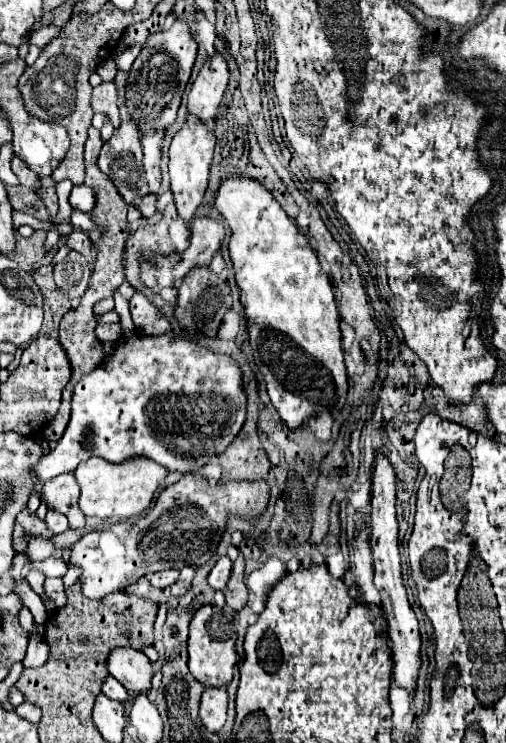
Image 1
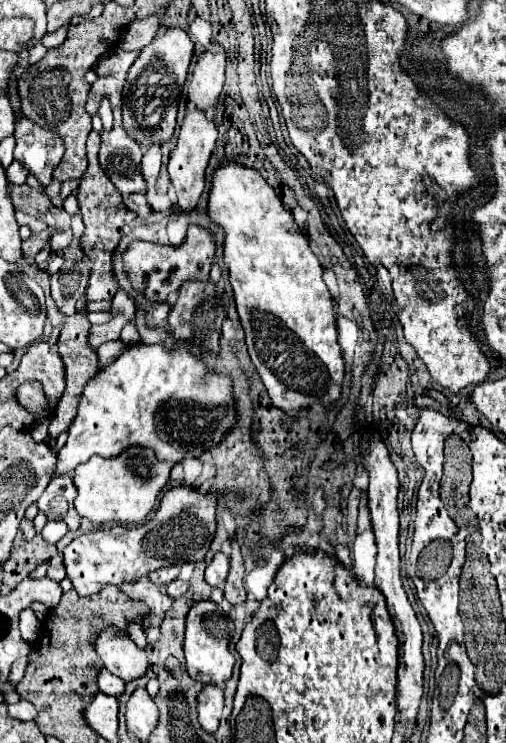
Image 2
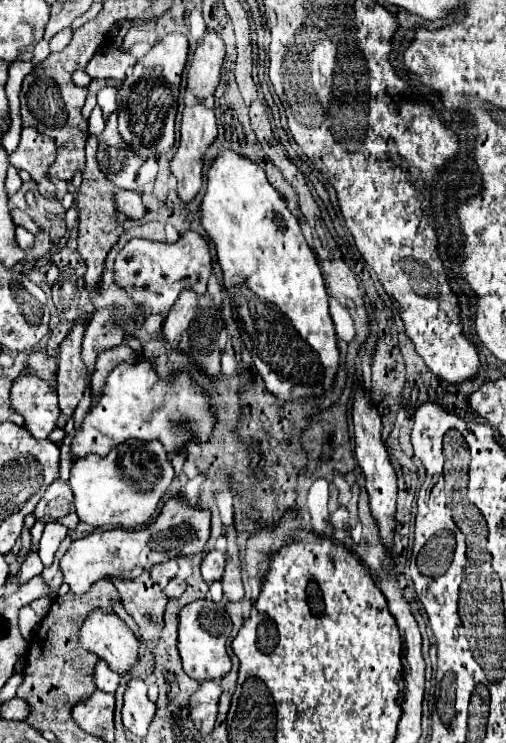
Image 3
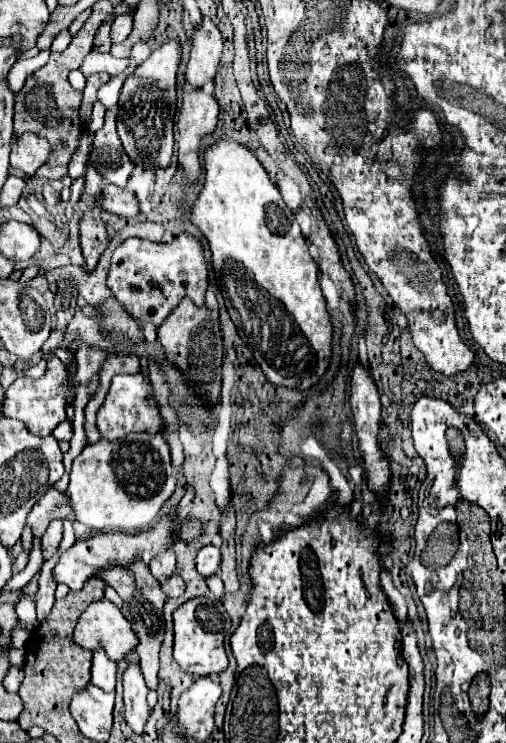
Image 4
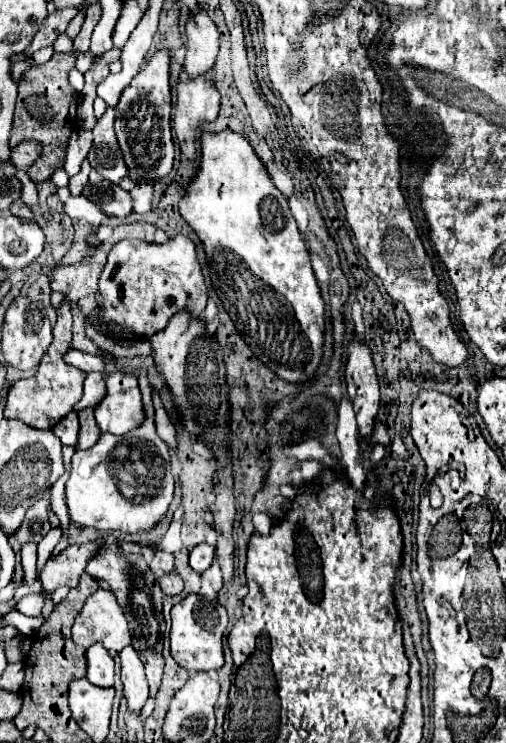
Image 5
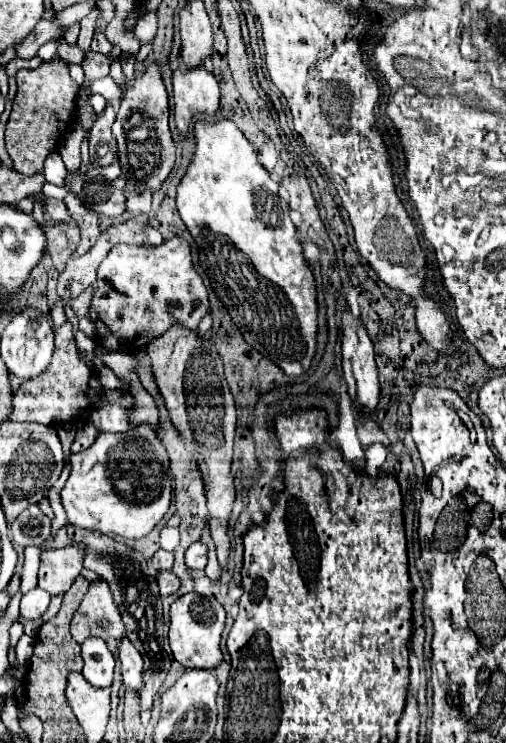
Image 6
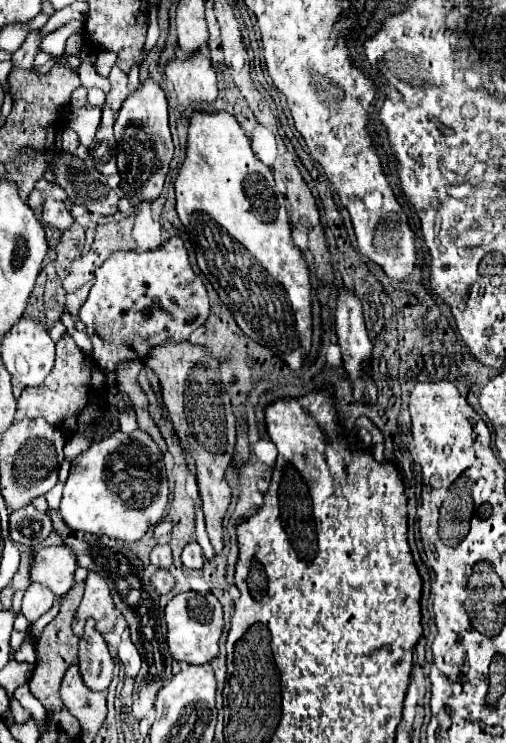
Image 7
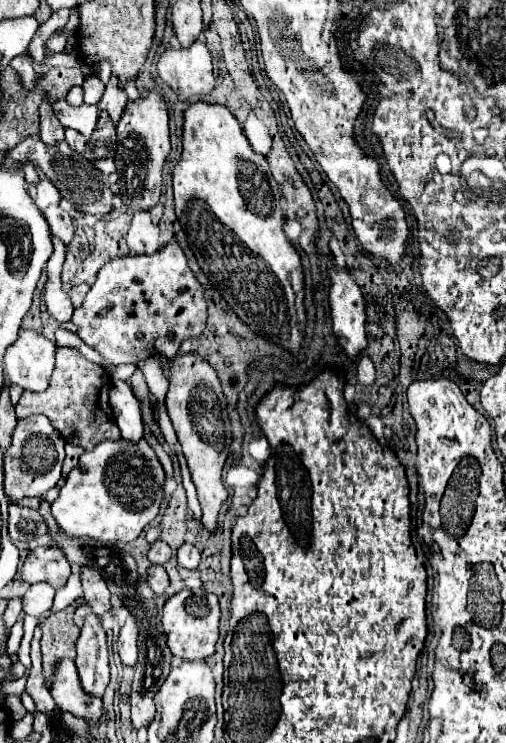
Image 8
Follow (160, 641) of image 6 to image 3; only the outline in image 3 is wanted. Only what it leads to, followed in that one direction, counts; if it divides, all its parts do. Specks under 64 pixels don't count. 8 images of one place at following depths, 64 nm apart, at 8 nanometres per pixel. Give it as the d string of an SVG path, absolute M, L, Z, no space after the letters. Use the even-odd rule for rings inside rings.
M144 570L138 578L114 578L112 582L122 596L126 612L140 626L144 638L142 646L154 648L160 638L160 630L164 628L164 608L168 604L168 596L160 590L156 582L152 582L148 570Z

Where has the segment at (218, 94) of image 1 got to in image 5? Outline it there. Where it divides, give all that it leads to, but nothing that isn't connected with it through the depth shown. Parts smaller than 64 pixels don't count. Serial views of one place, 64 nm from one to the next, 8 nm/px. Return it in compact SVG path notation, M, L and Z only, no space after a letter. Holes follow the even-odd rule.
M198 10L192 14L186 24L186 62L184 70L190 78L204 76L216 62L220 46L220 32L214 26L212 18Z

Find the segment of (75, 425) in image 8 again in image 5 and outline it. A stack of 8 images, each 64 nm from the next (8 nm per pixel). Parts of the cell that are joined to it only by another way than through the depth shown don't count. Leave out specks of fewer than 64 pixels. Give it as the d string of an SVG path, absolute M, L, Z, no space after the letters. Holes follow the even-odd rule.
M64 298L64 302L58 306L54 340L48 346L44 360L40 362L34 376L22 378L10 386L4 418L22 420L34 430L52 430L66 414L72 412L72 406L82 398L82 382L86 374L80 368L74 368L62 360L62 356L70 350L70 342L72 342L72 314L70 314L70 300Z

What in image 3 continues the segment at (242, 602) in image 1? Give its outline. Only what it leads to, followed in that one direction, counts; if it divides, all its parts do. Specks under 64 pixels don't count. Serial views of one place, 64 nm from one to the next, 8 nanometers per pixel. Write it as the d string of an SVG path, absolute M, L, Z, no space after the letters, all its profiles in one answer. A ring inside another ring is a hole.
M234 526L226 528L226 540L228 540L228 552L226 552L226 570L222 578L224 598L230 602L238 602L244 598L244 586L242 586L242 568L240 568L240 558L238 558Z

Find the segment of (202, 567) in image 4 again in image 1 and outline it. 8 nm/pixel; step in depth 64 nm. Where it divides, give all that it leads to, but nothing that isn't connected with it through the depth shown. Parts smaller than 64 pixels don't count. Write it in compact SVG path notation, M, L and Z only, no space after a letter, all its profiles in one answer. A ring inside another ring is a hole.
M222 556L222 558L216 562L216 566L210 570L208 582L210 582L210 586L212 586L214 590L224 590L230 574L232 574L232 562L230 562L228 556Z

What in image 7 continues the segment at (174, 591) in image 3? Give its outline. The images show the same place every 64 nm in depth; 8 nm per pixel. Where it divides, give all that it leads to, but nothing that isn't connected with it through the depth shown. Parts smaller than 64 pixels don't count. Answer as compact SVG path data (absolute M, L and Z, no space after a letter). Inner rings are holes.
M156 570L152 574L152 584L156 586L158 594L168 594L174 588L176 582L174 582L174 578L172 578L172 574L168 570Z

